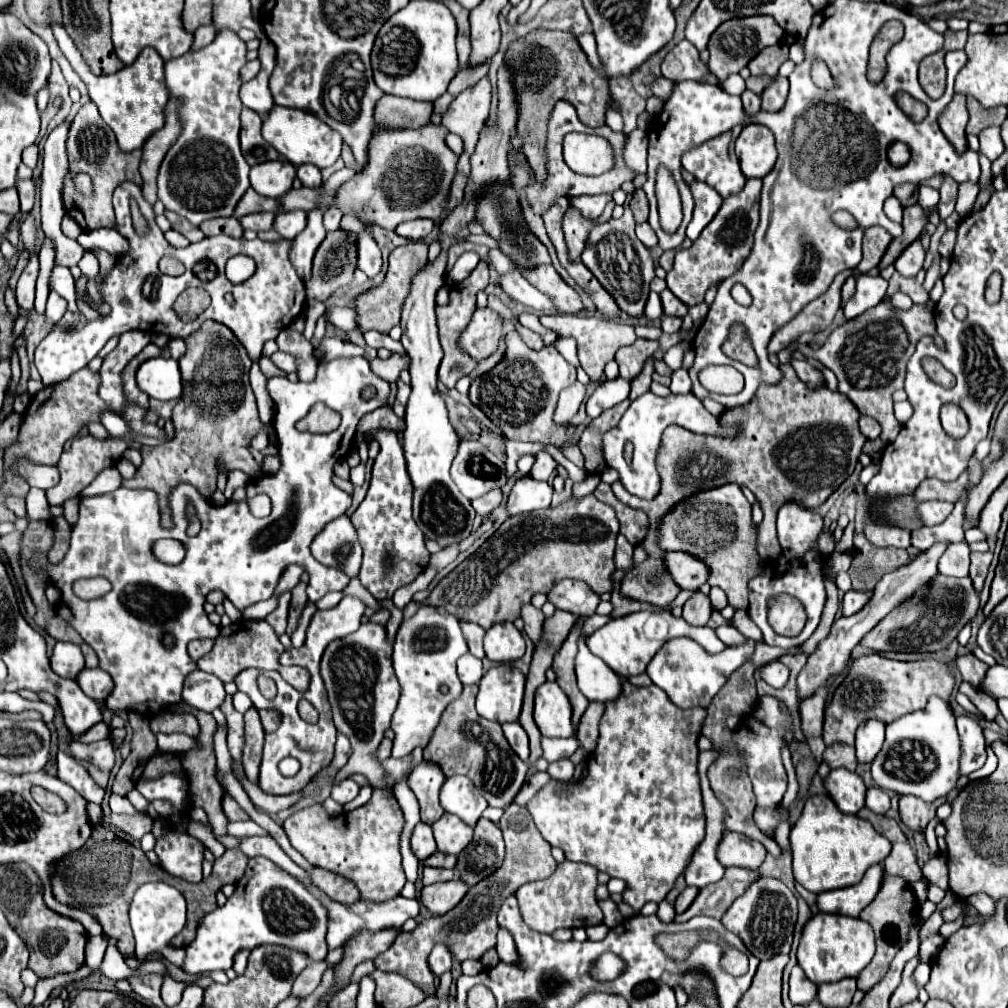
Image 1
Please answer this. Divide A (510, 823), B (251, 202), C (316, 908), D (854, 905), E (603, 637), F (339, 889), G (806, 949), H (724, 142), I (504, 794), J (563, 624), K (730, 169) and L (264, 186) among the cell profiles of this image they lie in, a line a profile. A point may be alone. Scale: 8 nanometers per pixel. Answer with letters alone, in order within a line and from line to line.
A
B
C
D
E
F
G
H K
I
J
L

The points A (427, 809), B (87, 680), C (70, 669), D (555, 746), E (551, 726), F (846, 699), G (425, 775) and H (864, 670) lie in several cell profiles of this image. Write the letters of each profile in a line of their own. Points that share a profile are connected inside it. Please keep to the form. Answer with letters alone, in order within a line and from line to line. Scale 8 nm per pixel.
A G
B
C
D
E
F H

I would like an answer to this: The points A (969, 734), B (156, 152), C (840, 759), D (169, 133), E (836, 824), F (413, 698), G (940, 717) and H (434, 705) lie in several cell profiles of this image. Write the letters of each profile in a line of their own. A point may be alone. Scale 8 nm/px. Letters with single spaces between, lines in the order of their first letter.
A
B D
C
E
F H
G

